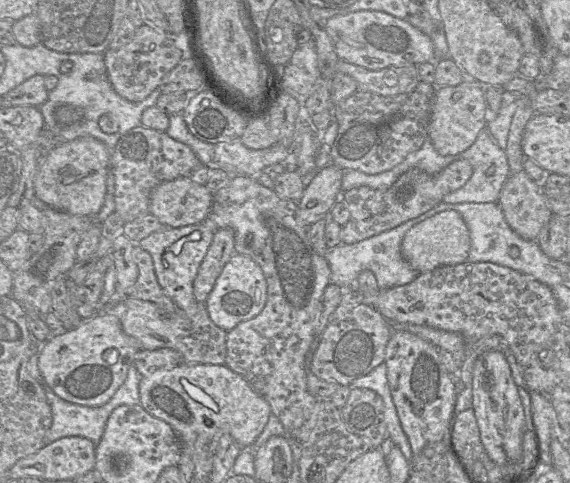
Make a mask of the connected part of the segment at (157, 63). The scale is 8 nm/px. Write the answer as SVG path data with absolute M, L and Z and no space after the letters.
M146 24L137 28L129 43L119 49L107 49L103 56L112 87L121 97L131 102L139 102L149 96L158 88L163 78L183 60L183 53L174 45L170 34Z

